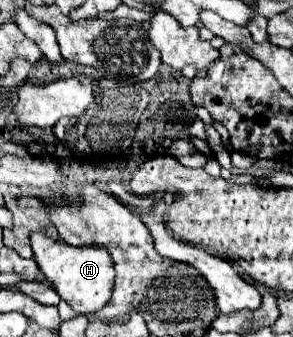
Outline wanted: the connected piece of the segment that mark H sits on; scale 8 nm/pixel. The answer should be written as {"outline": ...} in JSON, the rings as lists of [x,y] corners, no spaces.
{"outline":[[[41,231],[31,233],[31,247],[33,247],[33,257],[43,271],[43,275],[53,283],[55,291],[65,299],[77,313],[95,313],[105,307],[105,303],[111,297],[113,289],[113,261],[101,245],[81,245],[73,247],[67,245],[65,241],[55,241],[47,237]]]}

